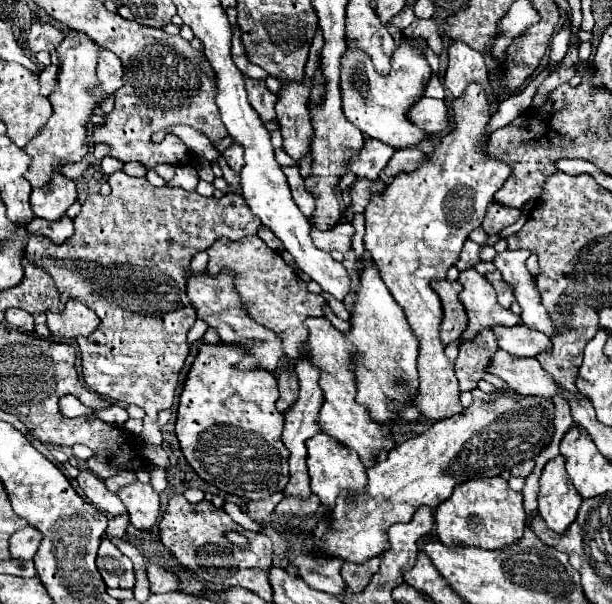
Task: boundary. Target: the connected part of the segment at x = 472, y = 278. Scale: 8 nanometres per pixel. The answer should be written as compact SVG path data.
M471 268L461 272L457 282L463 286L461 304L465 306L465 312L469 318L463 338L473 340L473 336L483 328L515 326L521 322L521 318L515 316L511 310L499 306L495 290L487 282L487 278L481 276L477 270Z

